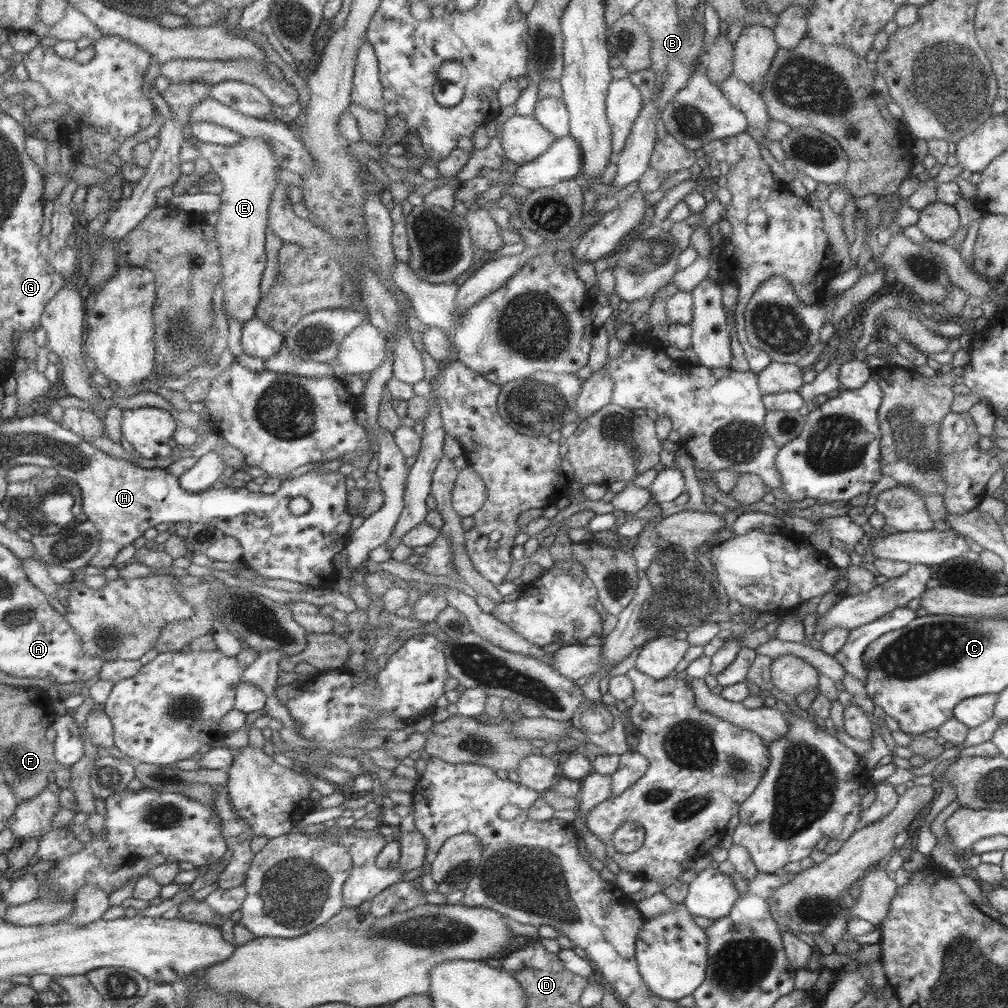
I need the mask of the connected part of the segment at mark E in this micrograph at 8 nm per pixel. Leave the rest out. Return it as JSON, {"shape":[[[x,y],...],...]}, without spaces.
{"shape":[[[262,136],[242,137],[239,142],[229,146],[221,146],[198,141],[195,145],[209,164],[209,170],[214,172],[222,182],[223,190],[220,194],[219,217],[215,223],[215,238],[218,242],[220,267],[222,268],[223,311],[226,318],[237,321],[241,326],[247,319],[255,317],[255,308],[260,302],[259,285],[264,270],[266,256],[263,251],[265,228],[268,223],[268,204],[273,189],[276,187],[276,169],[278,162],[274,157],[271,143]]]}

